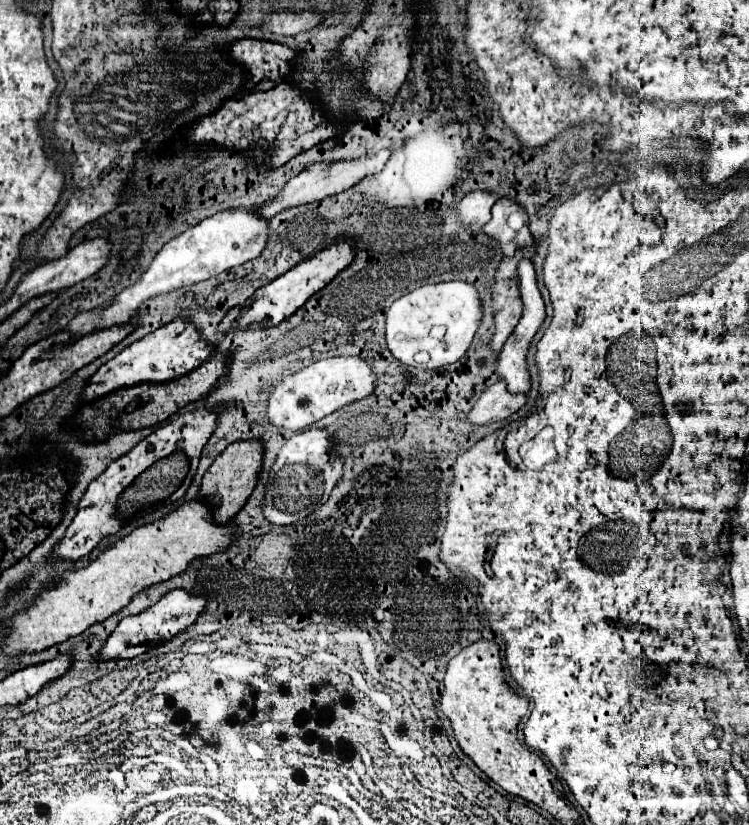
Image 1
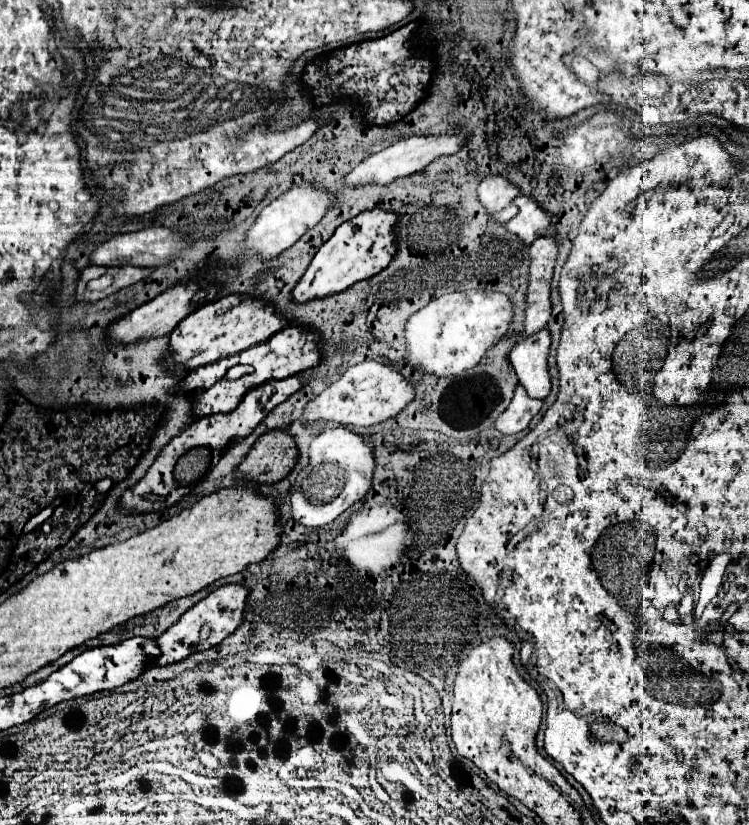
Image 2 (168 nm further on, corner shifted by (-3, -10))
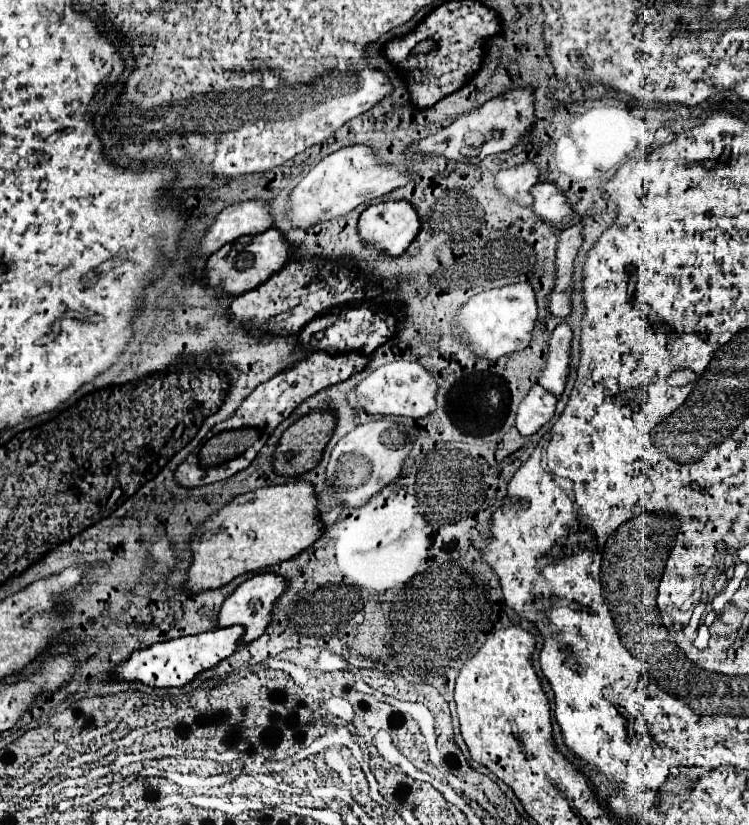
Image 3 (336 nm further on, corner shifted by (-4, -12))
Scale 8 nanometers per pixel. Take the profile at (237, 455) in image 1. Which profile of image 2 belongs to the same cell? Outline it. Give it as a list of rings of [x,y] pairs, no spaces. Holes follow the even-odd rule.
[[[282,429],[262,435],[248,457],[238,465],[240,477],[252,477],[256,483],[282,481],[298,463],[296,441]]]

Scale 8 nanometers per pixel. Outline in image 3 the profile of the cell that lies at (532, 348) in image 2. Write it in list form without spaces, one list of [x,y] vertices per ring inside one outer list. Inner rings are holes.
[[[557,325],[547,341],[545,367],[539,371],[537,377],[537,383],[555,397],[559,397],[565,389],[567,365],[569,365],[569,341],[571,341],[571,327]]]

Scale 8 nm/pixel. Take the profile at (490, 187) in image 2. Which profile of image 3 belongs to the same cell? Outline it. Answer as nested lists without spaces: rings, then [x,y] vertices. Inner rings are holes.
[[[531,163],[503,169],[495,175],[495,187],[503,195],[507,195],[513,203],[517,203],[521,207],[531,207],[533,199],[529,195],[529,189],[537,183],[537,175],[539,175],[539,171]]]

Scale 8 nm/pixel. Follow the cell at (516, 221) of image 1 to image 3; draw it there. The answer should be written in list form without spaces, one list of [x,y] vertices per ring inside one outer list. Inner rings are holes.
[[[537,183],[531,187],[533,195],[533,213],[549,225],[561,225],[561,221],[571,213],[569,205],[565,203],[565,195],[551,187],[551,183]]]

